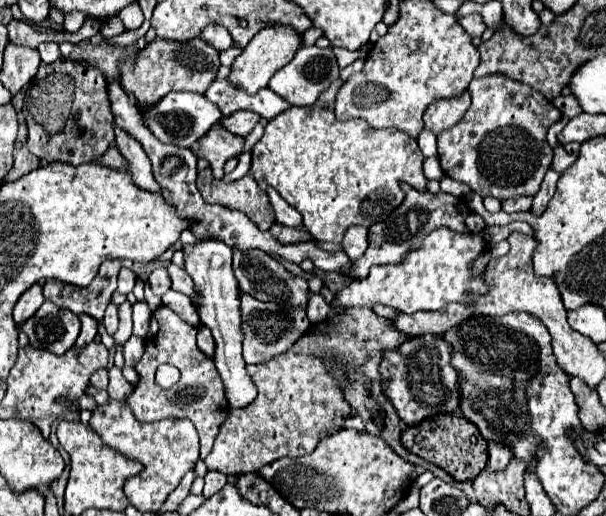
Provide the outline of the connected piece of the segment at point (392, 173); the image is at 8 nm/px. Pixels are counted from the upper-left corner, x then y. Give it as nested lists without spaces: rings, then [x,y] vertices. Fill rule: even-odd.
[[[334,81],[312,107],[290,107],[276,119],[270,119],[264,135],[252,147],[250,175],[258,183],[274,187],[292,207],[304,217],[304,227],[316,241],[342,243],[342,237],[350,225],[372,227],[384,221],[404,199],[400,181],[414,185],[418,191],[426,191],[426,177],[422,173],[424,155],[418,143],[398,129],[372,129],[362,119],[338,121],[334,117],[336,93],[342,81]]]

